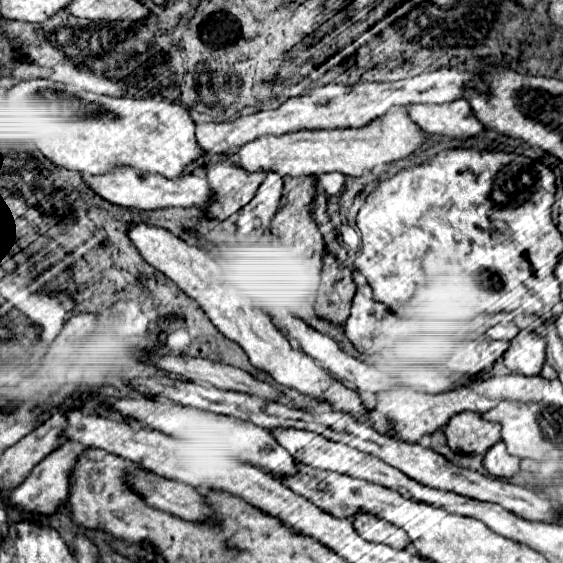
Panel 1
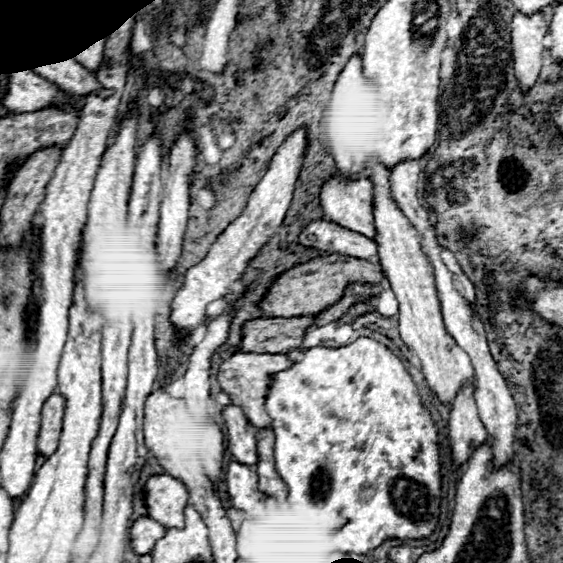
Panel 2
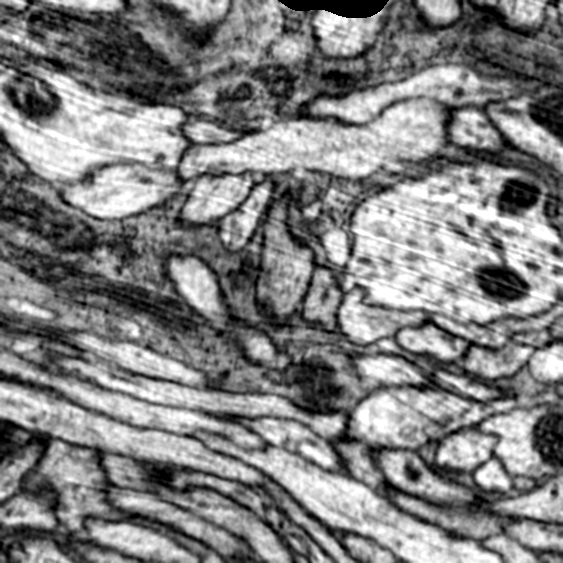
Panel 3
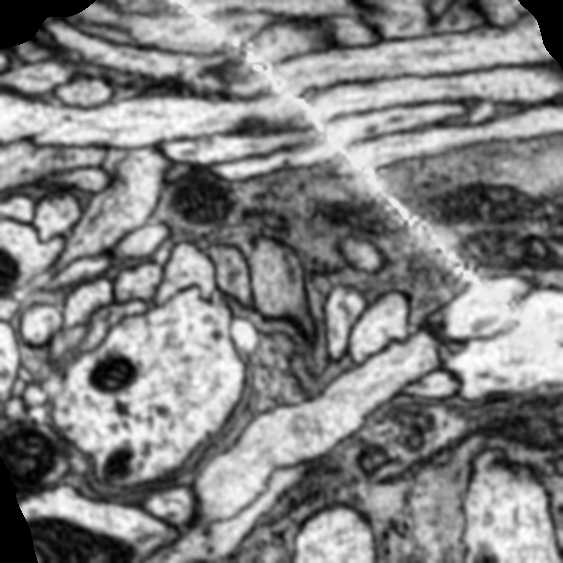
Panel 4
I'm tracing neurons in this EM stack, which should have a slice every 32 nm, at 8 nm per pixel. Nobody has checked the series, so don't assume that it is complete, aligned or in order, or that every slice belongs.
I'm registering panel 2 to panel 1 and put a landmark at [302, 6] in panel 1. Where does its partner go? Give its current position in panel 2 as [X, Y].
[545, 252]

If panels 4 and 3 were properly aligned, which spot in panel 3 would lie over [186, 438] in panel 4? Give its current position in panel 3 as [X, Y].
[439, 191]

